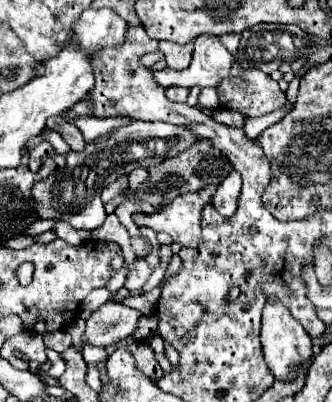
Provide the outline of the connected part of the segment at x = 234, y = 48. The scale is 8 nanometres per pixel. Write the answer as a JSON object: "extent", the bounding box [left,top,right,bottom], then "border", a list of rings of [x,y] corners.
{"extent":[218,32,240,56],"border":[[[228,32],[228,34],[222,34],[222,36],[218,36],[218,38],[220,38],[220,42],[232,52],[232,56],[236,56],[236,52],[238,52],[238,44],[240,44],[240,34]]]}

